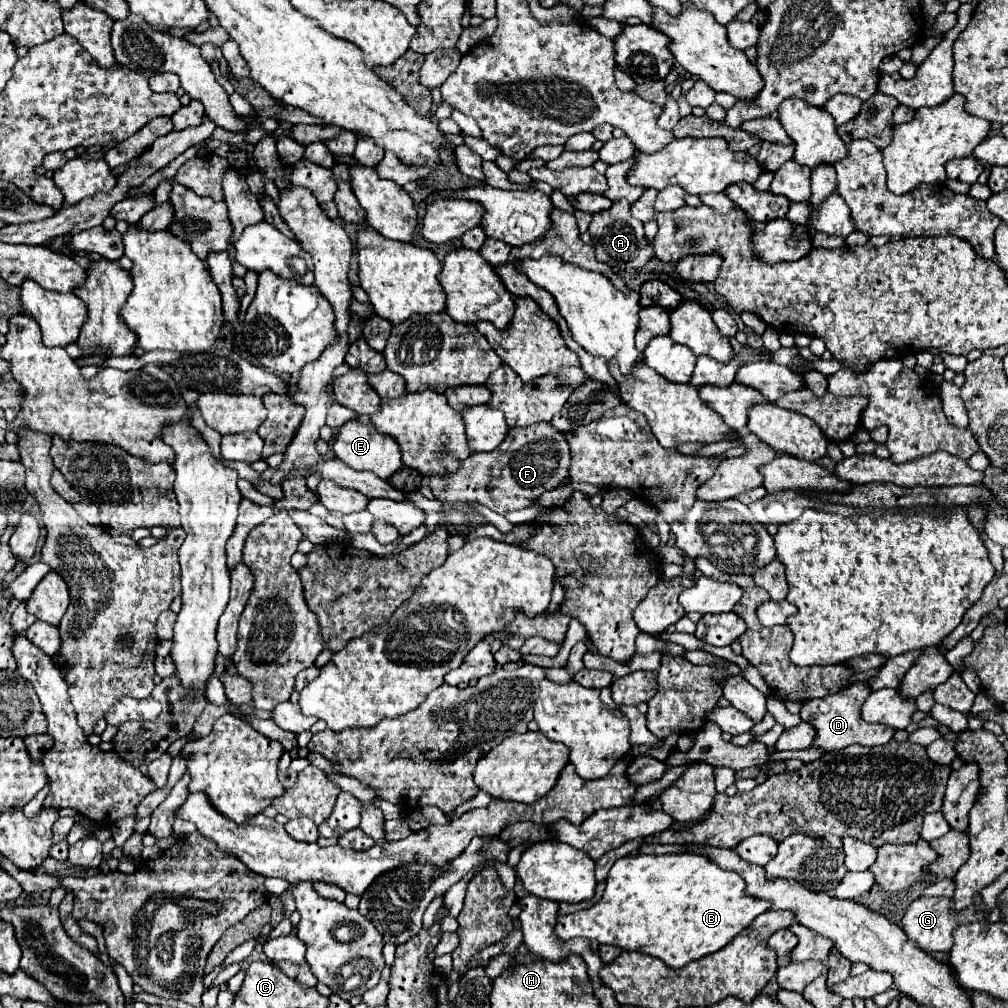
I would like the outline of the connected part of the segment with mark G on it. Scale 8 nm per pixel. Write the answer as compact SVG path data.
M977 895L977 899L973 899L973 905L969 905L963 911L949 911L951 903L953 901L947 897L919 897L919 899L915 899L903 915L903 931L905 931L907 939L917 943L925 953L947 953L953 947L951 933L957 925L987 919L987 911L985 911L985 903L983 903L981 895Z

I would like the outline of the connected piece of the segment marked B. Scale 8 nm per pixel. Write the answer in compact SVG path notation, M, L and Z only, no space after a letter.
M677 853L677 855L637 855L623 857L611 867L607 877L607 887L599 903L589 909L563 915L555 927L555 933L567 941L575 937L585 937L597 943L607 943L621 947L623 951L639 951L661 959L667 967L679 969L691 961L711 955L723 949L735 935L747 929L755 917L769 911L773 903L763 899L753 899L745 895L745 881L737 873L729 873L717 867L711 859L697 853Z

